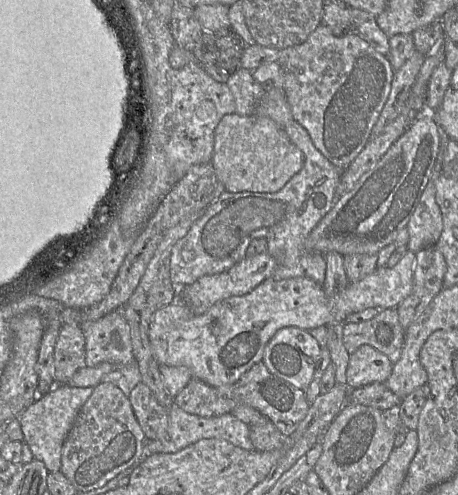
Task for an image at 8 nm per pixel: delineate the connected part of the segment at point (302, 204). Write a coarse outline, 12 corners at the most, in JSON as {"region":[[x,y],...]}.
{"region":[[296,121],[304,164],[277,192],[223,192],[172,248],[179,293],[228,270],[255,238],[274,279],[323,286],[305,246],[344,171]]}

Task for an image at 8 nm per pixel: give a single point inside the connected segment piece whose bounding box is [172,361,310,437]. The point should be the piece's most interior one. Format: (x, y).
(285, 406)

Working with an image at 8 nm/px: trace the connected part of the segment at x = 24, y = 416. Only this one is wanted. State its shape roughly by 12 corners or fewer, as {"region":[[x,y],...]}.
{"region":[[55,385],[19,416],[49,472],[93,387]]}

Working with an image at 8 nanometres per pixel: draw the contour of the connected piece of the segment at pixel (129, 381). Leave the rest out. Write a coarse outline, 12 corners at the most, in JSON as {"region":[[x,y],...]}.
{"region":[[121,310],[83,323],[86,366],[129,398],[141,382]]}

